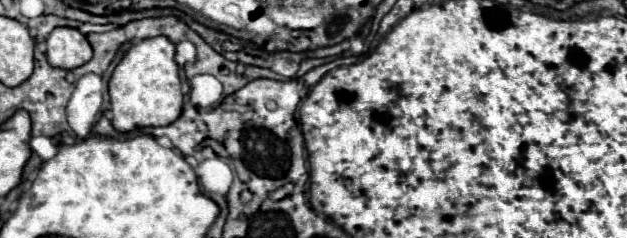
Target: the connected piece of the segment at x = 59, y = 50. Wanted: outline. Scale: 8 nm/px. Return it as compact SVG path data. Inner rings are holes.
M57 26L47 36L47 58L51 66L61 66L65 70L73 70L73 66L81 66L89 62L93 50L87 38L77 28Z

